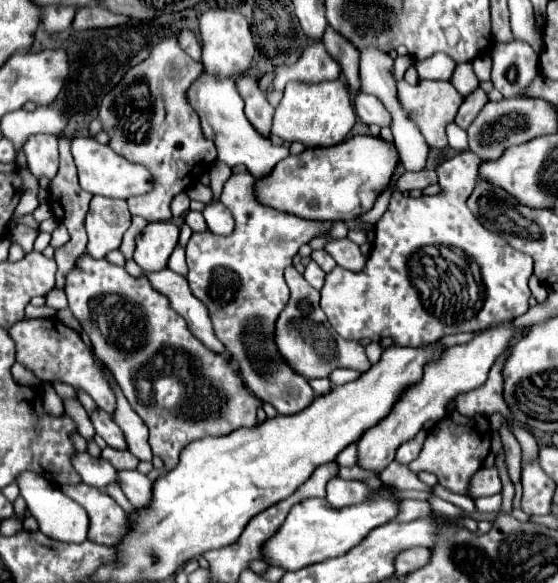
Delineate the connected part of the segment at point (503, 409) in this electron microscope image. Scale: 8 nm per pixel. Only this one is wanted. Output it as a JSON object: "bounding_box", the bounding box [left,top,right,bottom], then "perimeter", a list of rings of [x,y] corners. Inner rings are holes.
{"bounding_box":[451,354,511,418],"perimeter":[[[501,354],[499,360],[495,360],[495,364],[491,366],[489,378],[483,384],[483,388],[475,388],[471,392],[455,396],[451,412],[463,412],[463,416],[473,416],[473,414],[491,416],[493,412],[499,412],[505,418],[511,418],[511,412],[503,400],[503,376],[501,376],[503,362],[505,354]]]}

